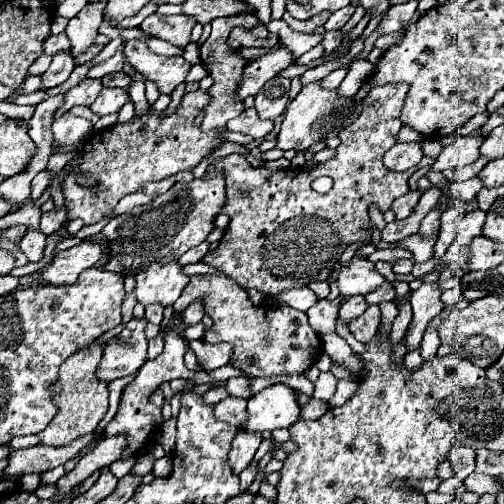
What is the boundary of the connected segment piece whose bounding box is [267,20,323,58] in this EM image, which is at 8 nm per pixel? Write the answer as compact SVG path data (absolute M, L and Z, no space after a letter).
M271 20L269 26L267 26L269 32L277 32L277 36L287 42L287 48L293 52L295 58L303 56L305 52L309 52L313 46L321 44L323 40L323 34L317 34L317 32L311 32L311 34L301 34L301 32L295 32L287 26L285 20Z

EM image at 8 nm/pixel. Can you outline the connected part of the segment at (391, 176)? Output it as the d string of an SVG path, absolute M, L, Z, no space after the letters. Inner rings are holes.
M409 84L373 86L365 96L363 114L353 126L341 130L337 156L317 170L253 168L241 154L231 154L217 162L215 170L205 176L225 170L229 202L221 212L229 214L231 222L217 250L211 250L203 262L221 268L239 286L257 288L265 296L327 280L351 242L371 238L367 230L361 230L371 222L367 212L369 204L379 204L381 212L389 210L391 202L409 190L407 180L412 174L424 164L433 164L431 158L424 156L417 166L405 172L393 172L383 166L383 154L397 142L407 92ZM317 176L333 178L331 192L317 194L311 188Z

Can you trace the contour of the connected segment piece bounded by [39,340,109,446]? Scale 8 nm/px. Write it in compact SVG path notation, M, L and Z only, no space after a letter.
M95 340L93 344L85 346L83 350L77 350L71 358L67 358L61 364L59 382L53 386L53 390L55 390L53 400L57 402L59 412L53 418L53 422L49 422L49 426L39 434L41 444L45 444L45 446L67 446L69 442L73 442L81 434L93 432L97 428L97 424L103 420L103 416L107 414L109 388L107 388L107 382L101 382L95 374L99 368L99 362L101 362L103 348L105 348L105 342Z

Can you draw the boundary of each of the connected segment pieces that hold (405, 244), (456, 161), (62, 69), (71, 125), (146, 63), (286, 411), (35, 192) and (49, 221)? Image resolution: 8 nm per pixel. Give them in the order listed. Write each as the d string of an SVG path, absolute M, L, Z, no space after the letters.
M417 232L417 234L407 236L407 238L403 238L401 242L397 242L397 246L399 246L399 248L405 248L405 250L411 250L411 252L413 252L413 262L415 262L415 264L421 264L421 262L433 258L435 242L437 242L437 236L427 236L427 238L423 238L423 236Z
M479 130L471 132L469 136L459 136L451 146L443 148L437 162L431 166L435 172L443 172L447 168L459 168L459 166L467 166L471 162L475 162L481 154L479 154L479 146L483 144L485 136Z
M55 54L49 70L41 76L39 90L49 90L49 88L63 84L69 78L69 74L73 72L73 68L75 68L75 62L73 62L71 54Z
M65 112L61 118L53 120L53 138L55 144L59 144L61 148L57 152L65 152L63 146L75 144L77 140L81 140L91 128L91 122L87 122L85 118L77 118L69 112Z
M129 40L125 44L127 62L145 78L157 84L161 94L173 94L173 90L185 82L191 64L185 58L167 58L149 50L145 40Z
M275 384L257 392L249 400L247 410L249 420L245 430L249 432L273 432L277 428L289 428L301 420L301 406L297 396L285 384Z
M43 170L43 172L39 172L35 178L33 178L33 182L31 182L31 200L35 202L35 200L39 200L41 198L41 194L47 190L47 186L49 186L49 180L51 180L51 172L49 170Z
M65 206L59 208L59 210L45 212L45 214L41 216L41 232L43 232L45 236L49 236L49 234L57 232L65 222L67 222L67 208L65 208Z

